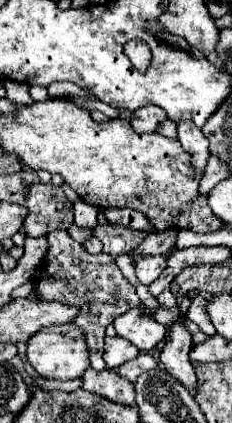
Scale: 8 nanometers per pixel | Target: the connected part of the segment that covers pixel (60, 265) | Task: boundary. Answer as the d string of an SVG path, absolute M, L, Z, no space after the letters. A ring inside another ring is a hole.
M57 229L47 235L49 249L47 249L47 263L43 267L41 279L35 283L35 293L41 299L55 299L61 303L81 303L79 315L99 315L91 323L85 325L85 337L89 343L89 361L93 369L105 369L103 361L103 341L107 325L111 323L111 317L107 315L123 315L129 307L140 307L141 302L135 293L135 287L131 285L115 265L115 259L111 255L99 253L91 255L85 251L83 245L73 241L67 231ZM113 291L117 291L117 303L113 301Z

